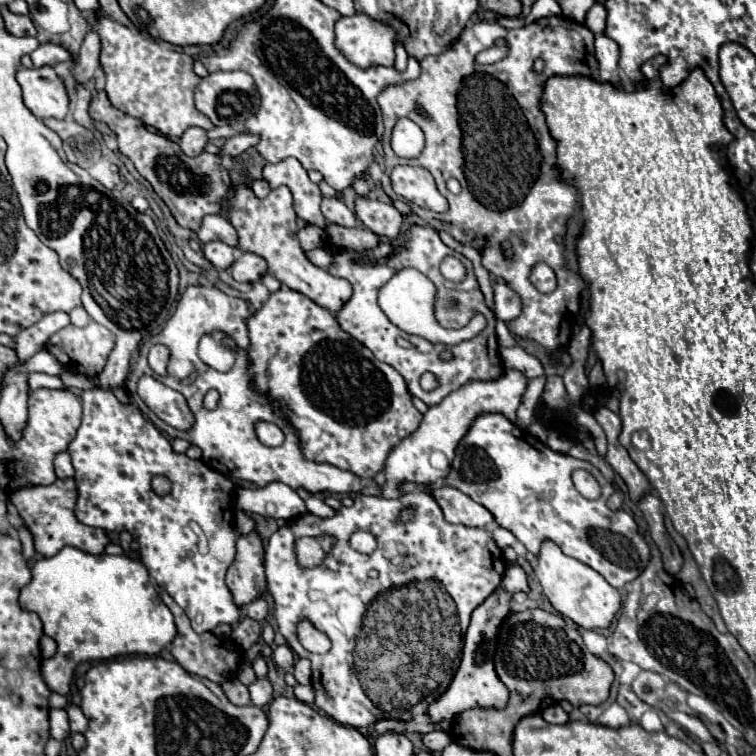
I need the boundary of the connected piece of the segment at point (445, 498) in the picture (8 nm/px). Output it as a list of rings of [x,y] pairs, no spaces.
[[[421,485],[421,489],[427,489],[437,505],[441,507],[445,521],[449,523],[461,523],[469,527],[485,527],[489,521],[493,521],[493,515],[479,503],[475,503],[471,497],[461,493],[455,487],[443,485],[443,487],[431,487]]]

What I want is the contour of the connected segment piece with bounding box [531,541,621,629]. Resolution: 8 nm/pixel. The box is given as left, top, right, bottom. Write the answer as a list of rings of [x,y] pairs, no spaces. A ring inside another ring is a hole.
[[[551,541],[543,543],[541,553],[533,557],[531,563],[537,579],[541,581],[543,593],[559,615],[569,617],[583,629],[605,629],[611,625],[621,607],[621,595],[597,571],[579,563],[577,559],[563,555],[563,551],[559,551],[559,547],[555,547]]]

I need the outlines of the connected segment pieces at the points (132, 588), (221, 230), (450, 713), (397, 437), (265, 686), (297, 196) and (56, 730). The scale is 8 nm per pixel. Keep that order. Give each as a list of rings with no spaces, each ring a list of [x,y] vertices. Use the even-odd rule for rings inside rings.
[[[63,547],[53,557],[31,565],[31,581],[21,589],[19,605],[33,611],[45,623],[45,635],[57,643],[57,653],[45,659],[41,675],[47,687],[59,695],[70,693],[75,669],[83,661],[113,659],[119,655],[157,655],[175,635],[173,615],[151,585],[147,567],[127,555],[91,555],[75,547]]]
[[[207,215],[201,229],[197,231],[197,237],[201,243],[223,241],[231,247],[237,247],[237,231],[223,215]]]
[[[499,585],[471,613],[471,623],[469,623],[469,629],[467,629],[467,635],[465,635],[465,645],[463,645],[463,657],[461,657],[461,665],[455,673],[455,679],[451,681],[451,687],[429,707],[429,717],[431,717],[433,723],[443,721],[443,719],[453,719],[459,713],[463,713],[467,709],[475,709],[475,707],[503,709],[507,705],[509,691],[495,673],[495,663],[493,663],[491,653],[495,653],[495,639],[497,639],[501,623],[513,613],[509,601],[511,601],[509,593],[505,591],[503,585]]]
[[[285,285],[271,293],[247,325],[251,339],[249,371],[253,387],[287,411],[287,417],[299,431],[303,455],[319,463],[331,463],[339,469],[353,471],[363,481],[369,481],[371,489],[371,481],[383,471],[391,449],[411,435],[423,419],[411,403],[405,379],[391,365],[379,361],[363,343],[349,339],[331,311]]]
[[[259,679],[253,685],[249,685],[249,693],[251,693],[251,703],[257,707],[265,707],[273,697],[273,687],[267,679]]]
[[[287,157],[281,163],[267,163],[263,167],[263,179],[269,187],[287,185],[293,193],[293,209],[297,217],[311,225],[325,227],[321,213],[321,191],[315,183],[311,183],[307,171],[295,157]]]
[[[51,709],[49,713],[49,723],[51,723],[51,737],[57,741],[63,741],[71,735],[69,731],[69,719],[65,709]]]

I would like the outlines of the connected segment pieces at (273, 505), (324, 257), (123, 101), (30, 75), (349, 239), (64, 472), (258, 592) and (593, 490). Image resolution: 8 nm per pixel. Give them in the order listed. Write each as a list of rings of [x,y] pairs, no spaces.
[[[269,483],[265,487],[237,489],[237,507],[245,513],[255,513],[271,519],[293,519],[305,515],[303,499],[285,483]]]
[[[325,247],[309,251],[309,253],[307,253],[307,257],[311,259],[311,263],[315,263],[317,267],[323,267],[323,269],[331,267],[331,263],[333,263],[333,253],[331,253],[331,251],[327,251]]]
[[[107,17],[97,19],[93,29],[99,33],[101,45],[103,45],[103,49],[101,49],[101,67],[103,67],[105,77],[107,77],[105,91],[107,91],[109,101],[119,111],[123,111],[123,113],[127,113],[135,119],[141,119],[145,125],[155,127],[159,133],[163,133],[167,137],[181,137],[189,127],[195,127],[195,125],[199,125],[203,129],[215,129],[211,119],[195,109],[193,91],[195,91],[195,87],[199,85],[201,79],[195,75],[193,59],[189,55],[173,51],[173,49],[165,49],[165,47],[159,45],[157,39],[145,37],[139,31],[133,31],[133,29],[121,25],[113,19],[107,19]]]
[[[53,67],[17,71],[17,83],[23,91],[25,107],[37,119],[65,119],[69,113],[69,95]]]
[[[327,225],[325,233],[331,245],[345,249],[345,251],[367,251],[379,245],[379,237],[363,225],[353,227],[353,229],[345,229],[339,225]]]
[[[61,451],[57,457],[55,457],[55,473],[59,479],[67,479],[67,477],[73,477],[73,465],[71,465],[71,457],[67,451]]]
[[[257,531],[237,537],[237,555],[225,577],[225,583],[237,607],[249,605],[251,601],[263,597],[263,593],[267,591],[263,555],[265,549]]]
[[[579,469],[579,471],[575,471],[571,477],[573,477],[575,489],[577,489],[583,497],[587,497],[587,499],[597,499],[597,497],[601,495],[601,487],[599,487],[597,479],[595,479],[591,473]]]

